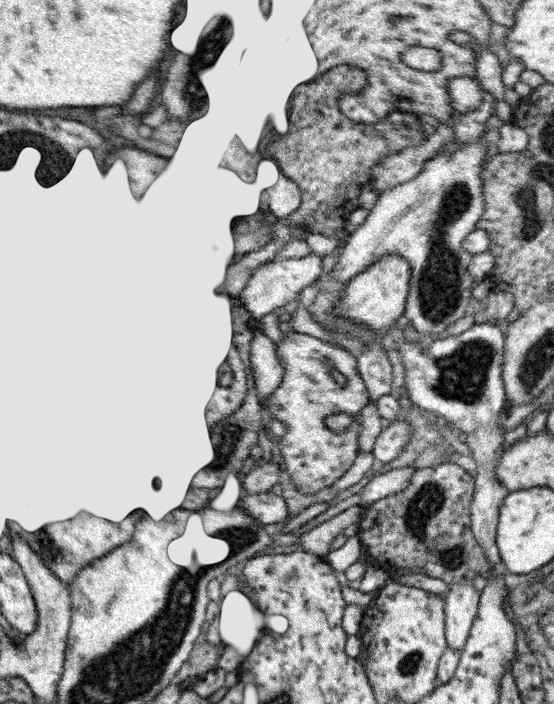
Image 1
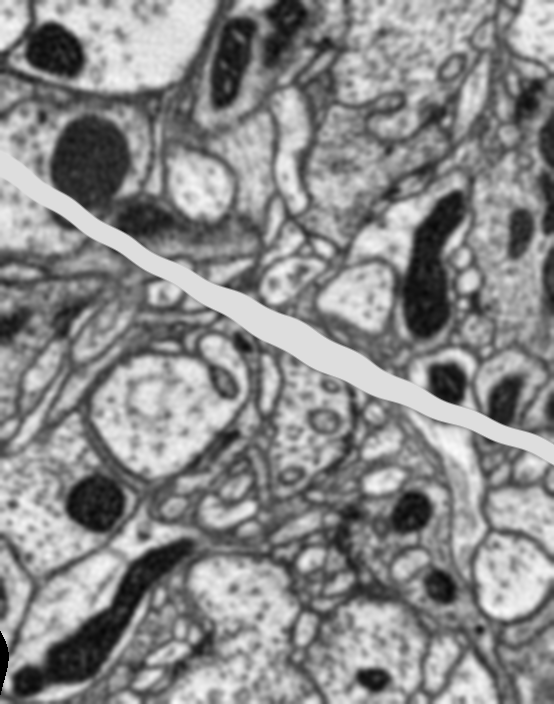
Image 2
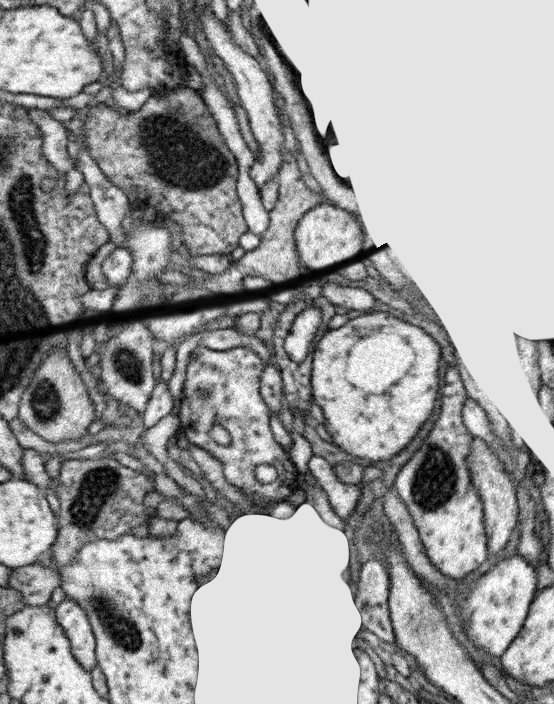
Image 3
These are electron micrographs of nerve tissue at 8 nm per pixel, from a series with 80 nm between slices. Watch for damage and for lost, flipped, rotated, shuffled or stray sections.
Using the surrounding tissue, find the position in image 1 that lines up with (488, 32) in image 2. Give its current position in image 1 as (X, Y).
(475, 40)

